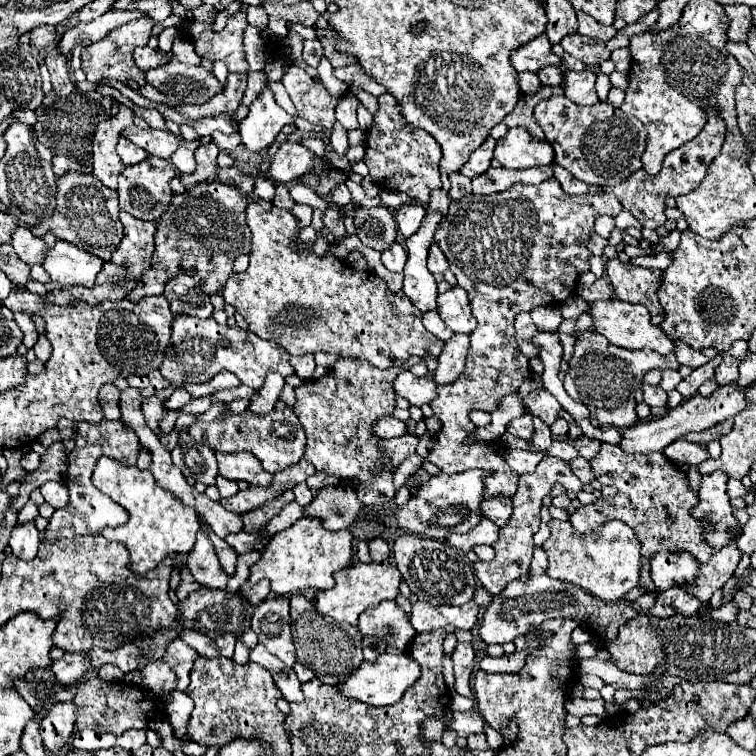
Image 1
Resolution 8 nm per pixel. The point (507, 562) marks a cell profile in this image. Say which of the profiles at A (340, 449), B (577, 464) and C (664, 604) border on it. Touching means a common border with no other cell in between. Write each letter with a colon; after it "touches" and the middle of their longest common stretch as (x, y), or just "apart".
A: apart
B: touches (574, 473)
C: apart

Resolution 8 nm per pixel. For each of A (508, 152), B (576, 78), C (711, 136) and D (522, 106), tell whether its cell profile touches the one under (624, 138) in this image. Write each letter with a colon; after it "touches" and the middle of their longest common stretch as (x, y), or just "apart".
A: touches (552, 147)
B: touches (576, 103)
C: touches (623, 180)
D: touches (534, 115)

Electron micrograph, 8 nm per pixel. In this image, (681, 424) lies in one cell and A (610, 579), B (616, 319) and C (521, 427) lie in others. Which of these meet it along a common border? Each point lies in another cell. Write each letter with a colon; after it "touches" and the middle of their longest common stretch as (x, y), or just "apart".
A: apart
B: apart
C: apart

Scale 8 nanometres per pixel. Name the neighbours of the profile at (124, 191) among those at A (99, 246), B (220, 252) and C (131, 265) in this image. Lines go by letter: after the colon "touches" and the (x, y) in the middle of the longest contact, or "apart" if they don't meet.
A: touches (117, 200)
B: touches (167, 208)
C: touches (136, 217)

